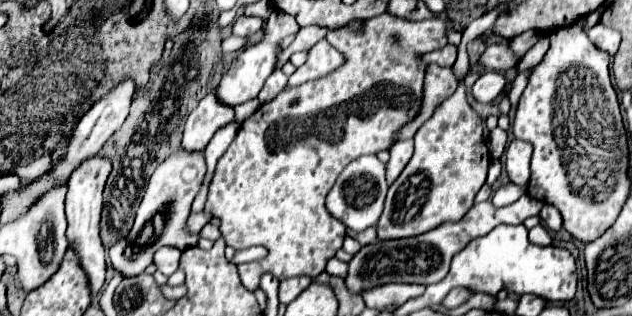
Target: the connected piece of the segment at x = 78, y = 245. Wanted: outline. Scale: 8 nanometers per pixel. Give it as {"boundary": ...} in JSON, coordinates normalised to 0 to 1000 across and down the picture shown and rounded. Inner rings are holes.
{"boundary":[[[150,491],[138,503],[131,522],[125,522],[106,573],[106,630],[103,630],[103,674],[109,699],[106,763],[109,788],[116,788],[119,807],[125,807],[125,839],[131,845],[141,883],[144,934],[153,934],[166,902],[166,788],[157,750],[157,680],[163,661],[163,592],[172,541],[176,541],[172,503]]]}

